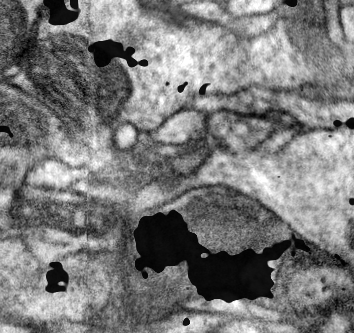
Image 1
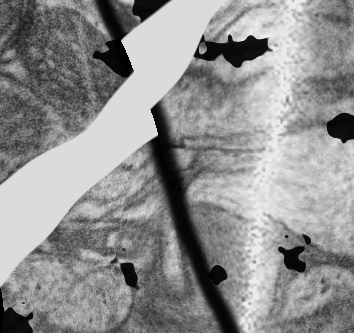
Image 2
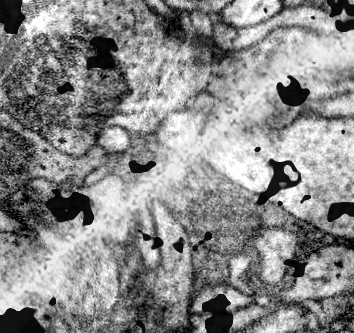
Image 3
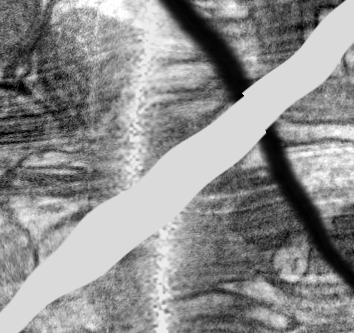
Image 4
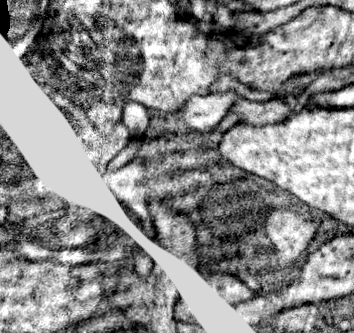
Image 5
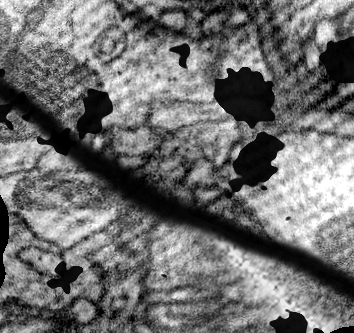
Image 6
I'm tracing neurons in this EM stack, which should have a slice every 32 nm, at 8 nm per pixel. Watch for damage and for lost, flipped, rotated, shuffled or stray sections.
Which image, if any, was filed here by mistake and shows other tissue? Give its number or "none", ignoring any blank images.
none

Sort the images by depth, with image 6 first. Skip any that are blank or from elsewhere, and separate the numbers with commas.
6, 4, 1, 2, 3, 5

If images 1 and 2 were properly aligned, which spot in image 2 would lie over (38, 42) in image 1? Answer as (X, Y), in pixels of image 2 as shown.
(34, 16)

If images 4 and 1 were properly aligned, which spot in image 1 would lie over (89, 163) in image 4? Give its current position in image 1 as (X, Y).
(89, 187)

